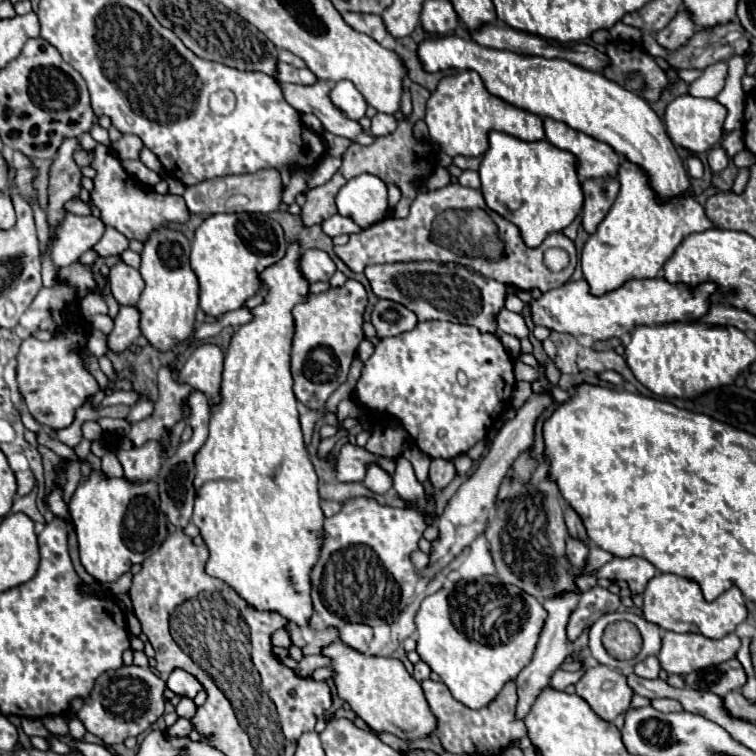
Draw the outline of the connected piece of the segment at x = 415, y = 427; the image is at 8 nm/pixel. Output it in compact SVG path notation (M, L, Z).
M423 321L407 333L379 341L375 353L365 361L355 397L371 415L389 415L395 419L425 455L455 459L485 439L497 417L511 405L513 389L513 359L495 333L481 333L461 323Z

